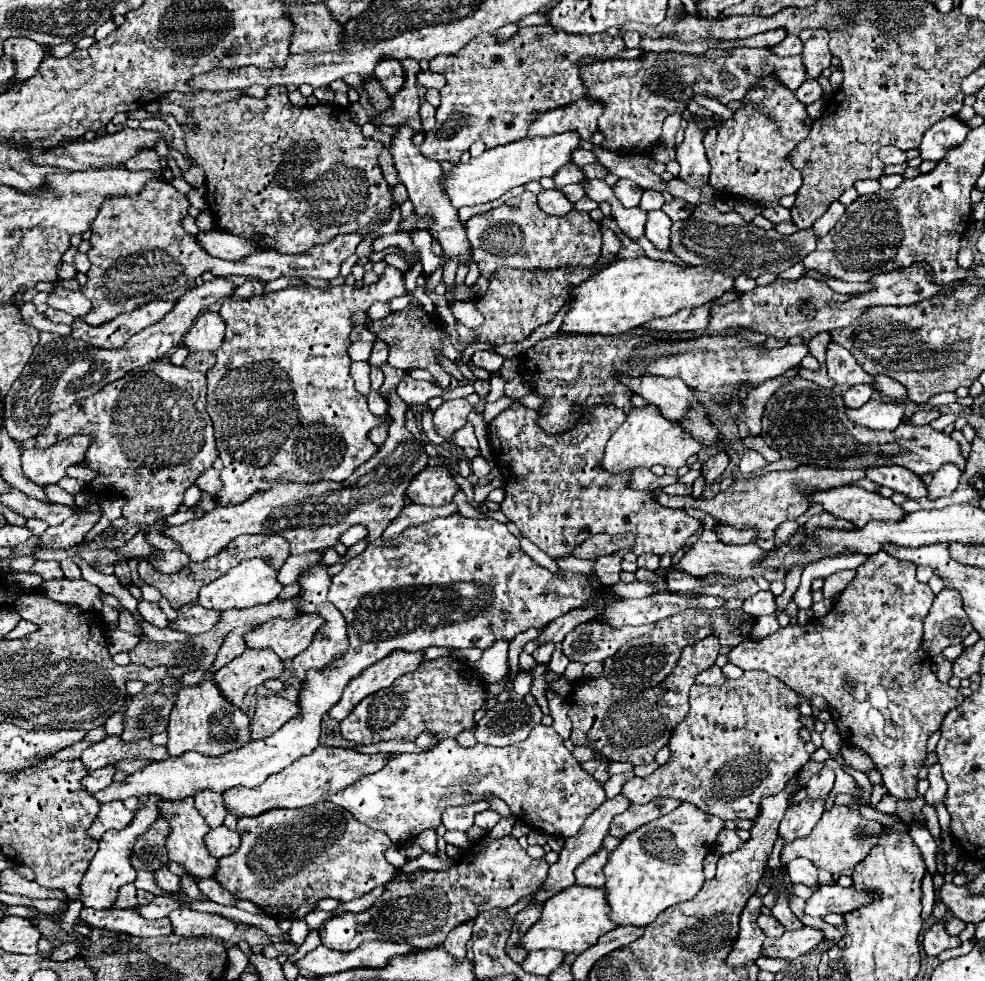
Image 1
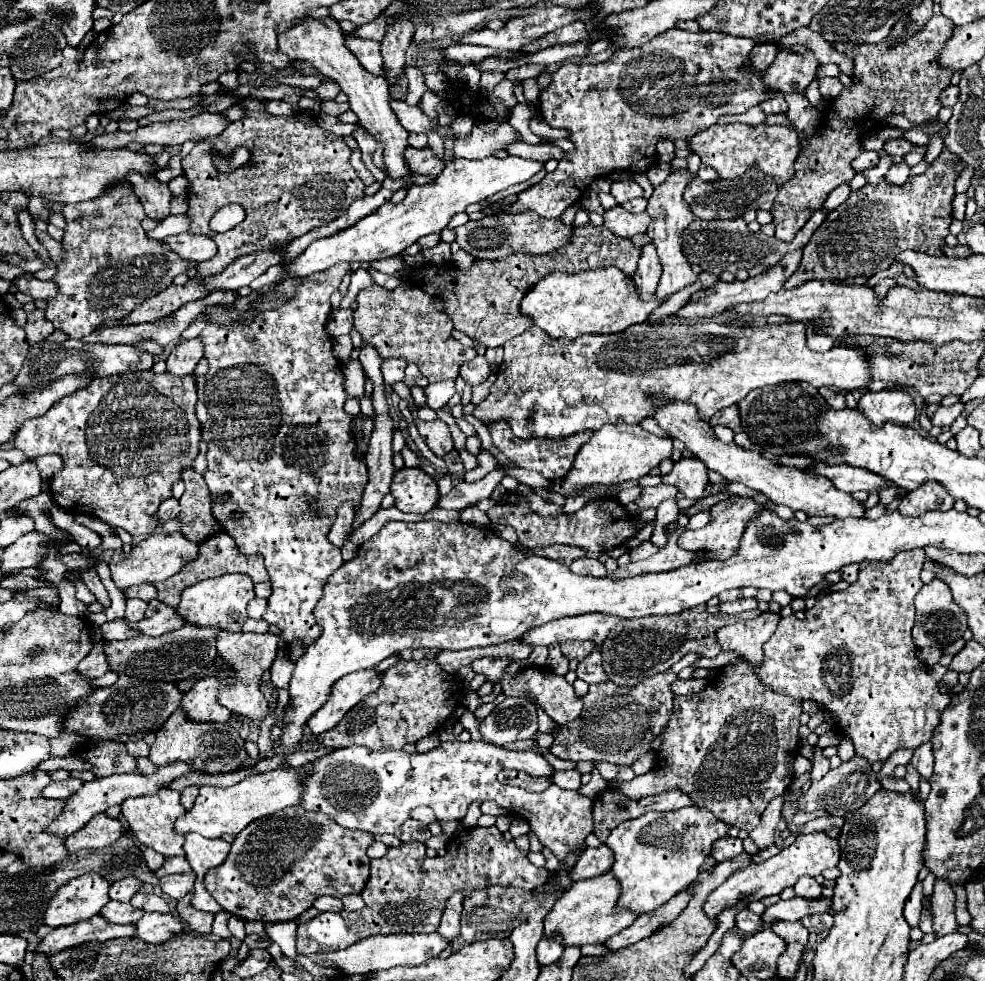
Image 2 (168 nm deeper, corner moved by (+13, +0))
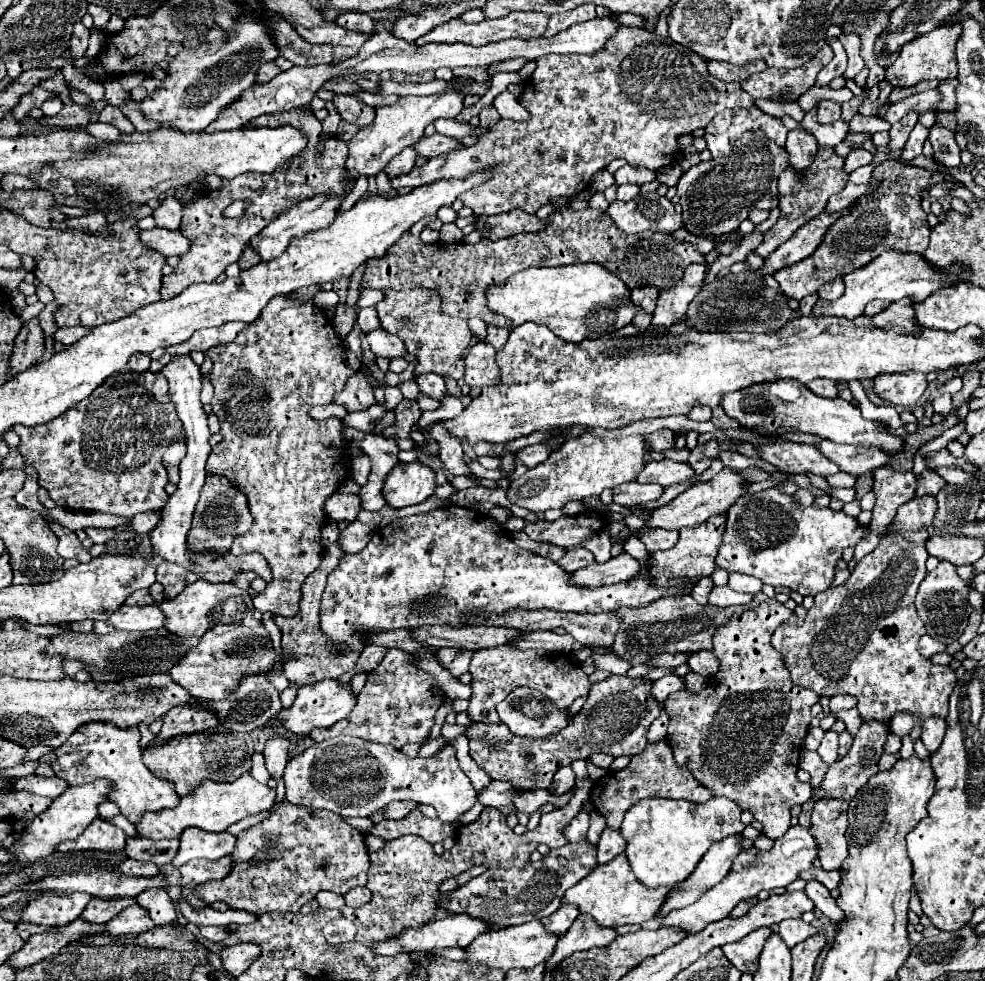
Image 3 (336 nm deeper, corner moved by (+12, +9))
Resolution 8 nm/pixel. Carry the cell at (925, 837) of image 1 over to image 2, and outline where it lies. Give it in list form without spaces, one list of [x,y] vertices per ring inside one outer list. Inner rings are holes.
[[[921,881],[913,887],[907,903],[905,903],[905,919],[911,927],[917,927],[919,915],[921,915],[921,901],[923,901],[923,885]]]

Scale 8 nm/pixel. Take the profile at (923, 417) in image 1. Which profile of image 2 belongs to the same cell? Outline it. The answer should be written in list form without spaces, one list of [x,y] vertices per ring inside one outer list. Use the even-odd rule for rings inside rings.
[[[957,403],[957,405],[951,405],[951,407],[939,407],[933,415],[931,415],[931,423],[933,425],[939,425],[939,427],[949,427],[961,413],[963,405]]]

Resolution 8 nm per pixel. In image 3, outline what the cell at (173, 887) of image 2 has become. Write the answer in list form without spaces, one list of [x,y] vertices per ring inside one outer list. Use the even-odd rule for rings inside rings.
[[[232,854],[222,856],[220,860],[214,860],[214,862],[190,860],[188,864],[180,866],[182,884],[186,886],[188,882],[202,884],[202,882],[208,882],[208,880],[222,880],[232,870],[232,864],[236,864],[236,860],[232,860]]]

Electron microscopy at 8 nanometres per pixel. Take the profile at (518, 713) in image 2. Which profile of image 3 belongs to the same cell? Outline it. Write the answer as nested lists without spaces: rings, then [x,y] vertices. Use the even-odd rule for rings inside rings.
[[[516,688],[498,704],[496,712],[516,736],[530,738],[552,736],[572,722],[568,708],[556,708],[552,700],[532,688]]]

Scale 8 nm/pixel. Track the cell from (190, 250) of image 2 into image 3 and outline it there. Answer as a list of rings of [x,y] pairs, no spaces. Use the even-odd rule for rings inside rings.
[[[164,228],[142,230],[140,240],[144,246],[160,252],[162,256],[182,256],[190,248],[190,242],[182,236],[182,232],[168,232]]]

